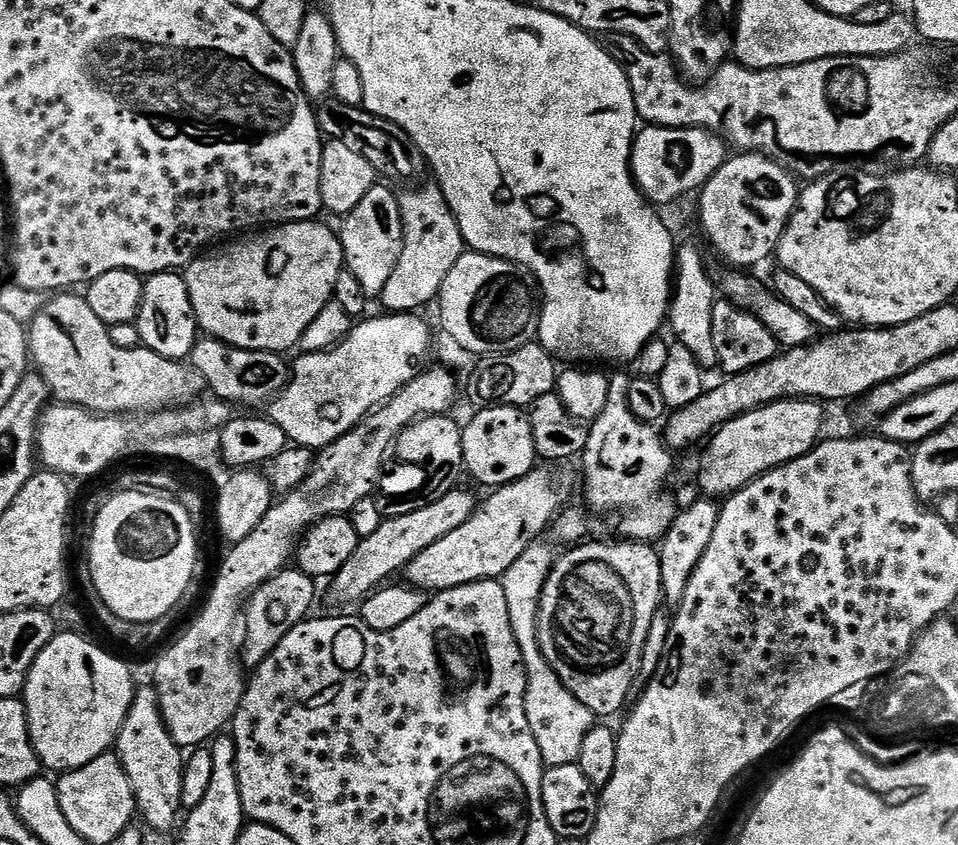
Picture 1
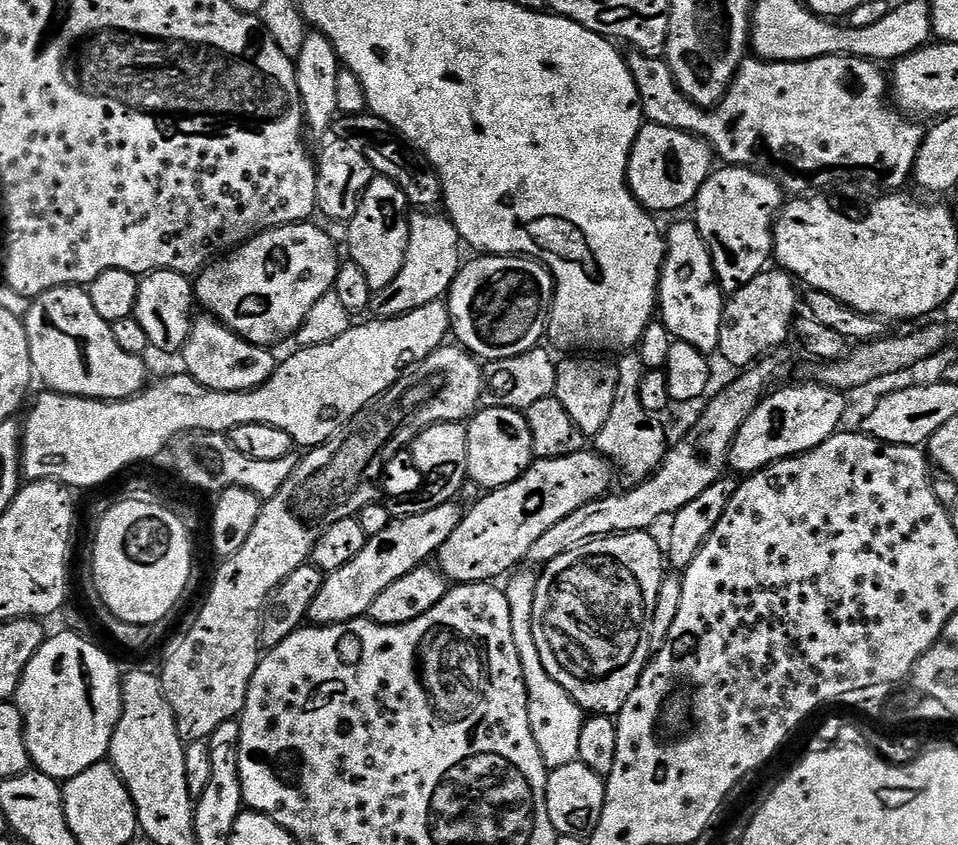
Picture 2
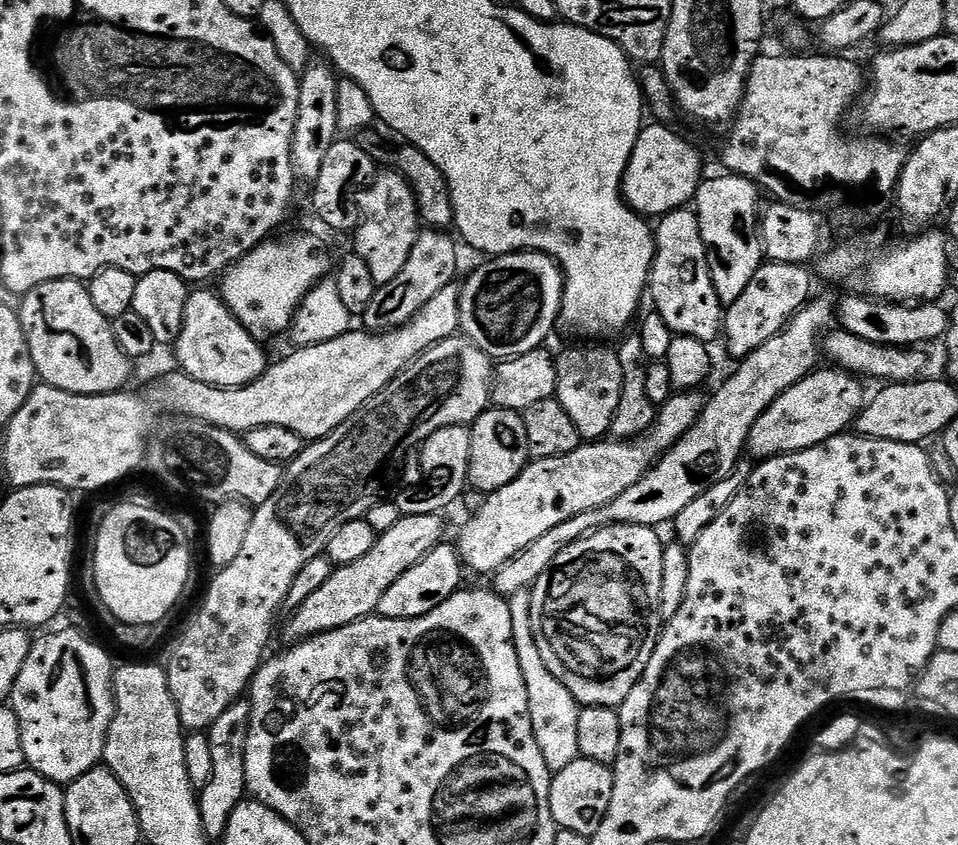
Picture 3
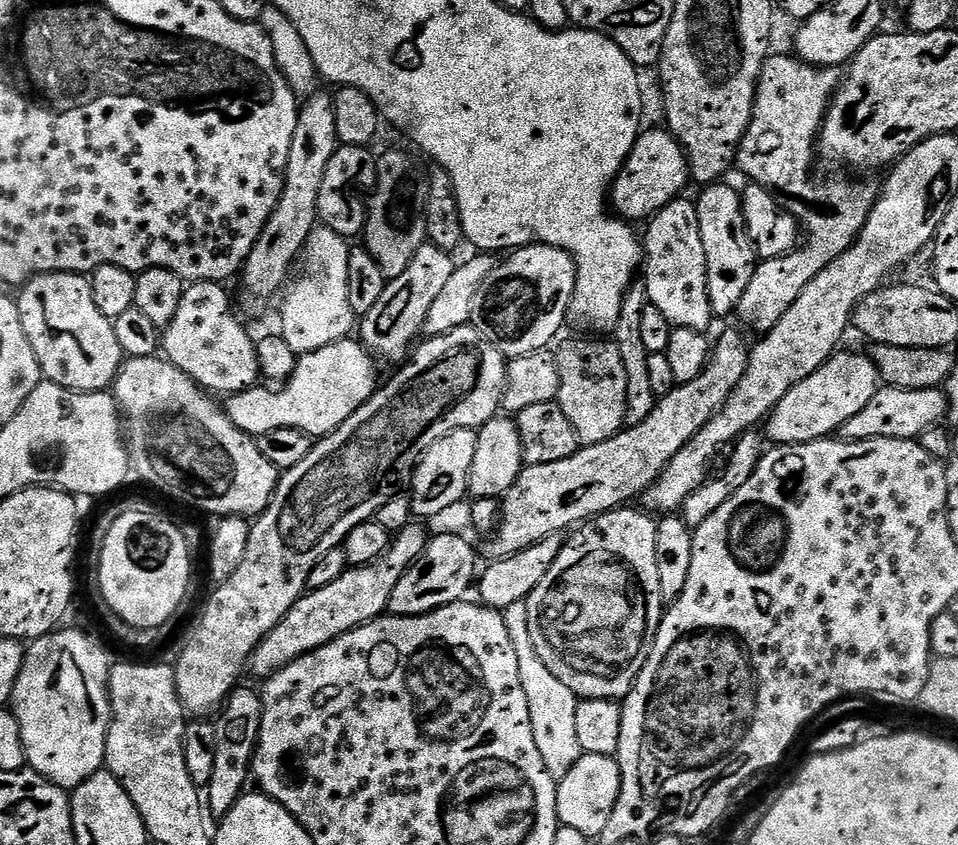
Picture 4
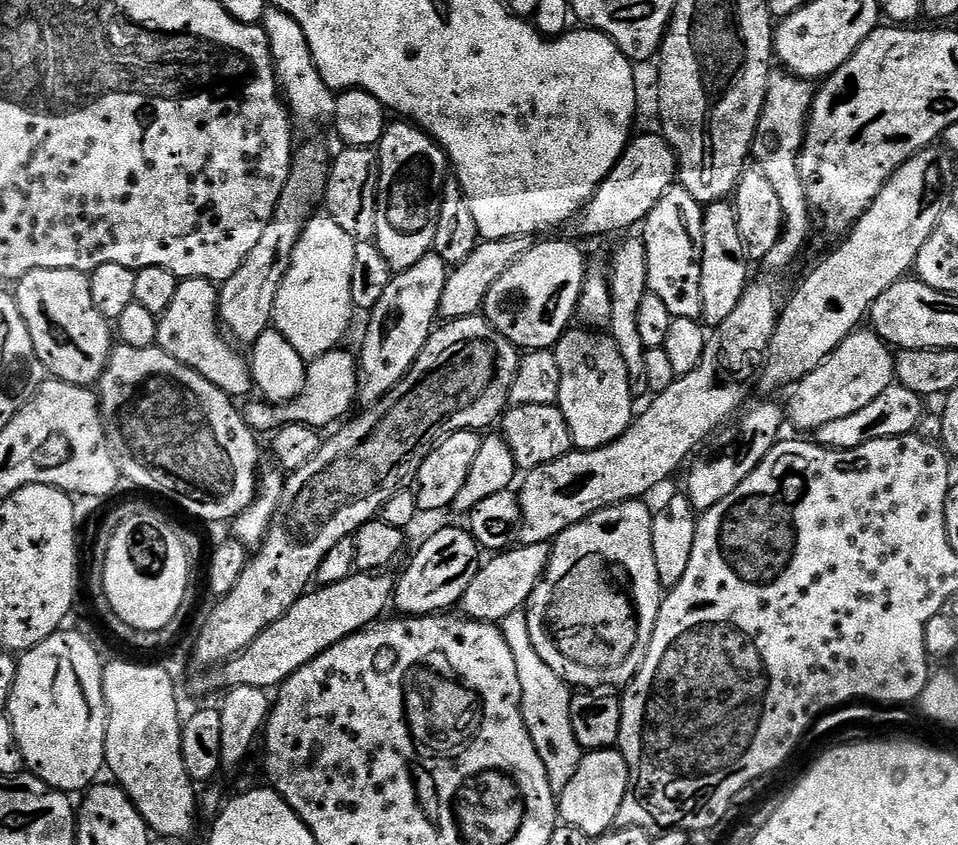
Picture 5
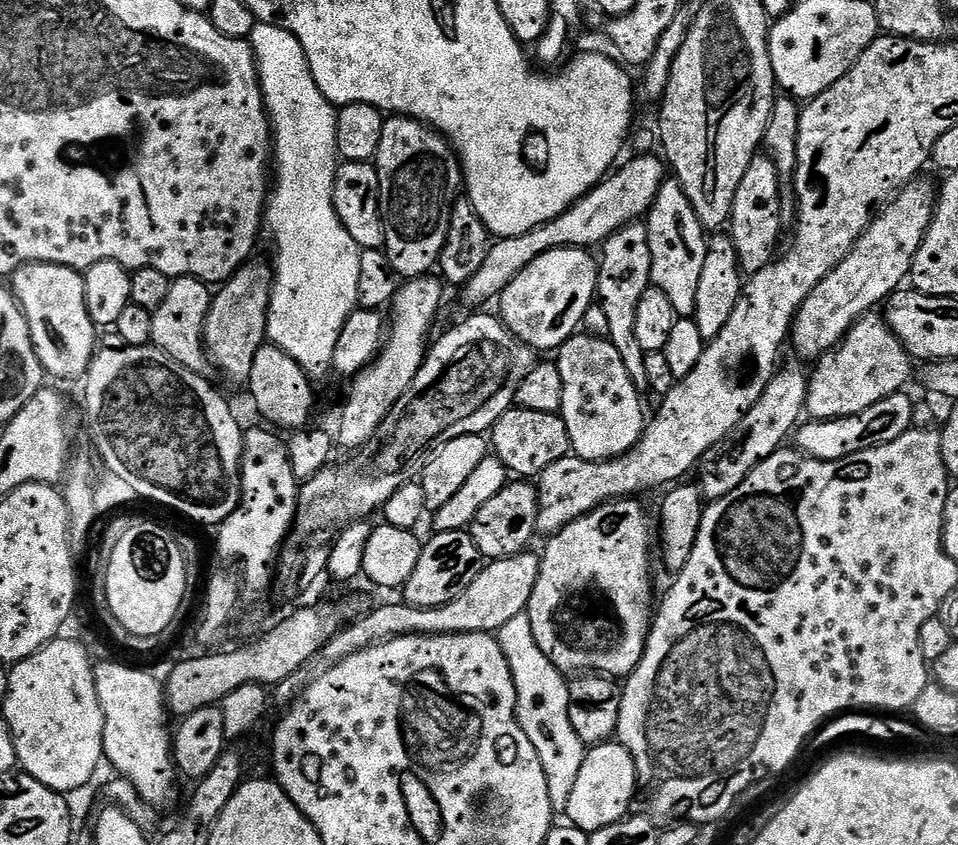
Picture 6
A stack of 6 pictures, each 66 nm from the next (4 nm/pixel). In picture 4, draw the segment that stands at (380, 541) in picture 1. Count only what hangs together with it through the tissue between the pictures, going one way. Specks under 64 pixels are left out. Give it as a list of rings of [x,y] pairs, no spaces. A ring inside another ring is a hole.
[[[409,522],[401,532],[395,533],[391,537],[387,550],[374,562],[349,567],[341,576],[334,578],[334,582],[330,582],[330,586],[305,591],[300,601],[286,614],[286,618],[282,622],[278,622],[278,626],[274,626],[274,630],[270,630],[266,634],[266,638],[262,638],[259,646],[252,651],[250,672],[260,676],[259,678],[273,676],[278,670],[290,666],[290,662],[294,662],[300,656],[310,654],[314,650],[326,646],[334,638],[385,615],[388,612],[390,594],[394,590],[394,586],[398,586],[402,574],[406,574],[408,567],[420,557],[422,550],[429,542],[429,533],[424,533],[416,524],[419,523]]]

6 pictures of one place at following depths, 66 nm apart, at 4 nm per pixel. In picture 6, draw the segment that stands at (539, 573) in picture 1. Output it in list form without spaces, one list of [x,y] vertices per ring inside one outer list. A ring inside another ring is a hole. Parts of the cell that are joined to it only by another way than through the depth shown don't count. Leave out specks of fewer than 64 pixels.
[[[527,614],[510,618],[506,626],[502,626],[498,633],[498,639],[502,650],[508,659],[508,665],[514,678],[516,687],[516,717],[534,750],[538,750],[538,758],[542,762],[542,770],[546,774],[546,786],[550,790],[550,802],[552,811],[556,814],[564,814],[568,811],[570,794],[574,791],[574,782],[578,779],[578,770],[582,770],[582,762],[586,745],[574,734],[574,726],[570,726],[570,698],[568,697],[568,680],[565,673],[552,664],[551,658],[540,649],[536,635],[532,629],[532,623]]]

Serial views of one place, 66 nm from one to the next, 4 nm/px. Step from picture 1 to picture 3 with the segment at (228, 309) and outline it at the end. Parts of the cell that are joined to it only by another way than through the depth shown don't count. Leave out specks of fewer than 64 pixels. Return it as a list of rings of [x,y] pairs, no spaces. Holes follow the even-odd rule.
[[[288,236],[285,240],[269,238],[253,252],[247,252],[237,264],[223,273],[218,291],[224,305],[246,326],[255,340],[267,342],[279,332],[287,333],[296,310],[311,288],[329,275],[332,260],[328,248],[316,236]]]

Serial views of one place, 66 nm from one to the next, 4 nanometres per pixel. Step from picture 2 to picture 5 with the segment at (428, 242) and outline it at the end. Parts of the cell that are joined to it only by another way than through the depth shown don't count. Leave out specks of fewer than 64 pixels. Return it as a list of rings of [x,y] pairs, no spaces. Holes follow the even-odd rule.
[[[429,254],[410,270],[395,273],[391,277],[385,294],[367,317],[369,320],[368,329],[364,332],[364,345],[358,351],[358,400],[361,405],[364,403],[364,406],[374,406],[386,394],[393,392],[414,366],[418,354],[422,354],[438,324],[442,292],[446,290],[449,271],[449,265],[445,264],[441,256]]]

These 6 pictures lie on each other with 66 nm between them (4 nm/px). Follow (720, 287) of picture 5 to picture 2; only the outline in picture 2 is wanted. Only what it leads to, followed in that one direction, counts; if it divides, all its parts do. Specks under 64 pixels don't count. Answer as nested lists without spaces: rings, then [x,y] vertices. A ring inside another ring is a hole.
[[[717,167],[700,187],[694,201],[694,223],[710,250],[716,280],[725,293],[737,292],[769,267],[774,256],[774,221],[785,203],[786,193],[779,182],[755,167]]]

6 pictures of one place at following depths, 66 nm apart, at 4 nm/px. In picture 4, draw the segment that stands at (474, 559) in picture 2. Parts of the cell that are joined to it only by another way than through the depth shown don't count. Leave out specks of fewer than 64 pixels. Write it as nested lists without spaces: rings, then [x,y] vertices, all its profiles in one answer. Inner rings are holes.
[[[740,332],[722,333],[720,341],[717,344],[715,341],[711,349],[704,372],[698,374],[694,382],[677,384],[670,394],[659,397],[646,422],[625,427],[606,442],[581,446],[574,454],[570,454],[570,458],[562,458],[562,462],[546,462],[546,466],[525,467],[520,477],[516,479],[516,484],[502,498],[502,523],[495,529],[494,539],[491,541],[492,548],[496,551],[495,555],[512,556],[516,552],[534,546],[542,538],[567,533],[573,526],[579,526],[591,520],[593,516],[635,501],[632,500],[635,496],[637,499],[648,487],[656,483],[670,460],[710,422],[712,416],[730,398],[734,386],[742,382],[742,374],[746,374],[748,365],[750,344],[744,341],[745,333]]]

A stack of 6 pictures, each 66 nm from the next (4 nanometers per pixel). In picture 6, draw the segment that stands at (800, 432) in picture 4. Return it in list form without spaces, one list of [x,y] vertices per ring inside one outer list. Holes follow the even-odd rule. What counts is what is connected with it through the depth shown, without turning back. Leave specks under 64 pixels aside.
[[[869,314],[852,325],[850,331],[844,335],[844,339],[830,352],[825,352],[819,357],[815,365],[816,373],[813,371],[808,384],[808,403],[806,412],[814,420],[833,420],[843,416],[853,416],[866,406],[874,406],[874,402],[882,402],[890,394],[901,391],[904,383],[912,376],[913,357],[909,356],[904,343],[892,333],[888,327],[888,321],[883,315]]]

